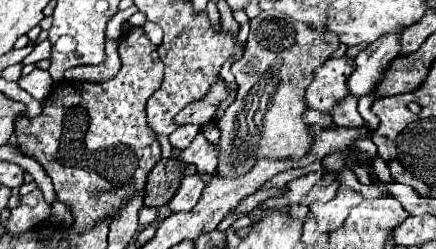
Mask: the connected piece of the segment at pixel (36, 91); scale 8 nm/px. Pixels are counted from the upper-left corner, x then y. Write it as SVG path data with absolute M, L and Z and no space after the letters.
M35 68L29 75L20 77L18 85L37 100L43 100L42 96L52 90L53 79L48 70Z

